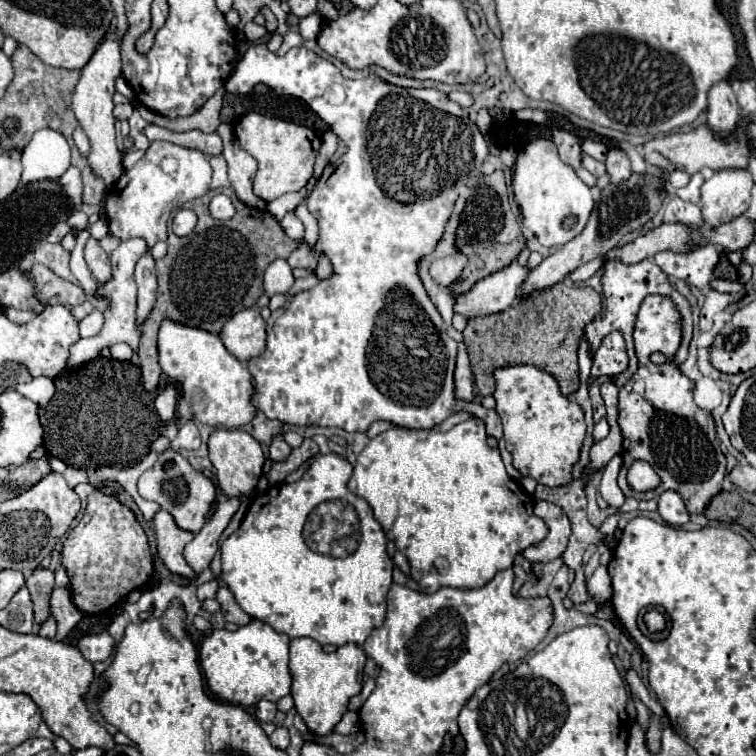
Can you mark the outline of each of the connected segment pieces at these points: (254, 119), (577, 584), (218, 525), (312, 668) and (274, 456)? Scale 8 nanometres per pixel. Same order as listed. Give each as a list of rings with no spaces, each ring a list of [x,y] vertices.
[[[247,113],[235,125],[235,137],[241,147],[251,153],[258,162],[258,170],[253,181],[253,192],[263,201],[273,201],[285,193],[295,193],[307,185],[313,177],[313,165],[320,138],[307,127],[295,125],[283,119],[265,117],[261,113]]]
[[[581,569],[577,571],[577,577],[575,577],[575,581],[573,581],[573,585],[571,585],[571,589],[569,589],[567,597],[569,597],[575,605],[581,605],[581,603],[585,603],[585,601],[593,599],[593,597],[591,597],[591,593],[589,593],[589,589],[587,589],[587,581],[585,581],[585,577],[583,577],[583,571],[581,571]]]
[[[231,497],[223,503],[219,503],[213,517],[195,535],[195,539],[185,547],[185,559],[195,569],[195,573],[201,573],[203,569],[209,567],[209,563],[217,551],[217,541],[219,541],[221,533],[225,531],[225,527],[229,525],[231,517],[237,513],[239,505],[241,505],[239,497]]]
[[[309,637],[293,639],[291,641],[291,697],[295,701],[297,713],[303,717],[305,725],[315,735],[329,735],[333,733],[335,725],[341,721],[343,713],[347,711],[349,699],[361,693],[363,689],[363,665],[365,653],[357,645],[343,645],[335,653],[323,653],[321,645]]]
[[[281,435],[273,437],[271,447],[269,447],[269,457],[271,457],[271,461],[285,461],[289,455],[291,455],[291,447],[283,441],[283,437],[281,437]]]

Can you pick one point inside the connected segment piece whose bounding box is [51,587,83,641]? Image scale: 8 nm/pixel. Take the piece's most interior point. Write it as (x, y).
(63, 609)

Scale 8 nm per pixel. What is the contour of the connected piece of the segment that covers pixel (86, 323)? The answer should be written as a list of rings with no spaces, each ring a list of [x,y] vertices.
[[[93,311],[91,315],[87,315],[81,323],[79,323],[79,329],[81,329],[81,337],[93,337],[101,331],[103,327],[103,315],[101,311]]]

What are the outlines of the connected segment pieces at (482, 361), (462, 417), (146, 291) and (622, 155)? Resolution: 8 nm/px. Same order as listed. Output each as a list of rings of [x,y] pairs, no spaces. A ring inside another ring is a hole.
[[[559,283],[553,285],[551,289],[543,289],[543,293],[529,293],[527,297],[519,297],[515,305],[501,313],[493,315],[483,315],[469,319],[465,331],[463,331],[463,343],[467,345],[467,353],[471,359],[471,369],[477,379],[477,393],[481,397],[493,395],[495,391],[495,381],[493,381],[493,369],[497,367],[507,367],[507,365],[535,365],[537,369],[543,369],[551,373],[563,395],[571,395],[579,387],[579,373],[577,373],[577,347],[583,337],[583,327],[593,321],[601,313],[601,295],[591,289],[591,287],[575,287],[571,283]]]
[[[456,413],[455,415],[451,415],[449,418],[447,418],[443,423],[441,423],[441,425],[438,425],[433,429],[439,431],[448,431],[456,424],[461,423],[471,417],[473,417],[473,415],[471,415],[470,413]]]
[[[145,253],[137,265],[135,265],[135,281],[139,287],[137,295],[137,325],[141,325],[153,303],[155,303],[155,293],[157,293],[157,279],[155,279],[155,261],[149,253]]]
[[[619,147],[609,149],[605,165],[607,165],[607,173],[611,177],[611,183],[619,183],[623,179],[629,179],[629,175],[631,175],[631,161],[629,161],[627,153]]]

